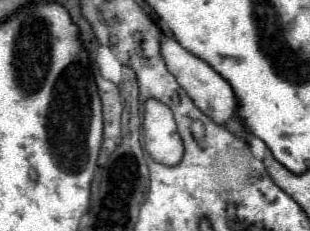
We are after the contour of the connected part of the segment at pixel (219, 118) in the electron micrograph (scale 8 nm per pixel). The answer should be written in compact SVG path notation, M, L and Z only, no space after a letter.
M161 35L161 55L167 63L167 69L173 73L173 77L177 79L177 83L187 91L187 95L193 99L193 103L207 115L211 117L215 123L219 125L225 125L229 131L245 137L245 129L239 121L233 121L235 119L235 109L237 109L237 99L229 87L229 83L211 67L207 65L203 59L191 55L187 49L183 49L173 37L169 35Z

